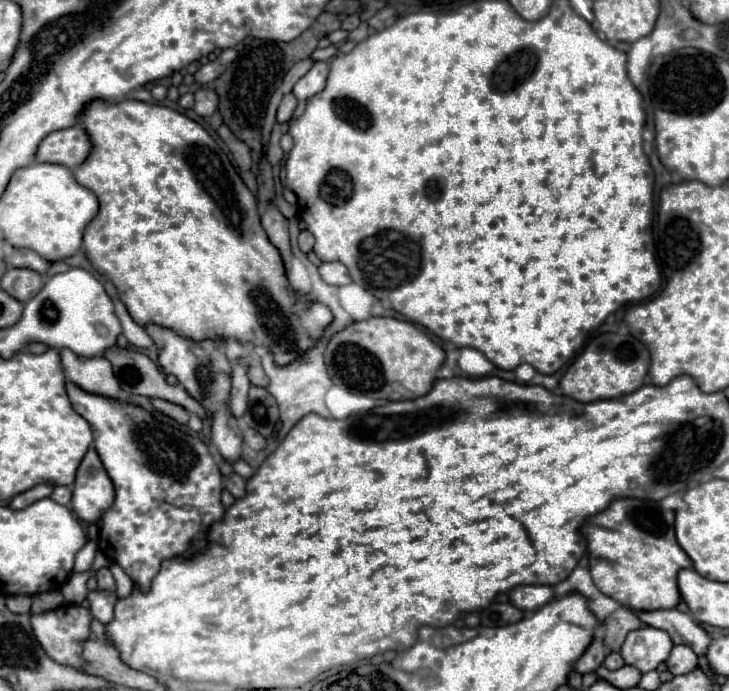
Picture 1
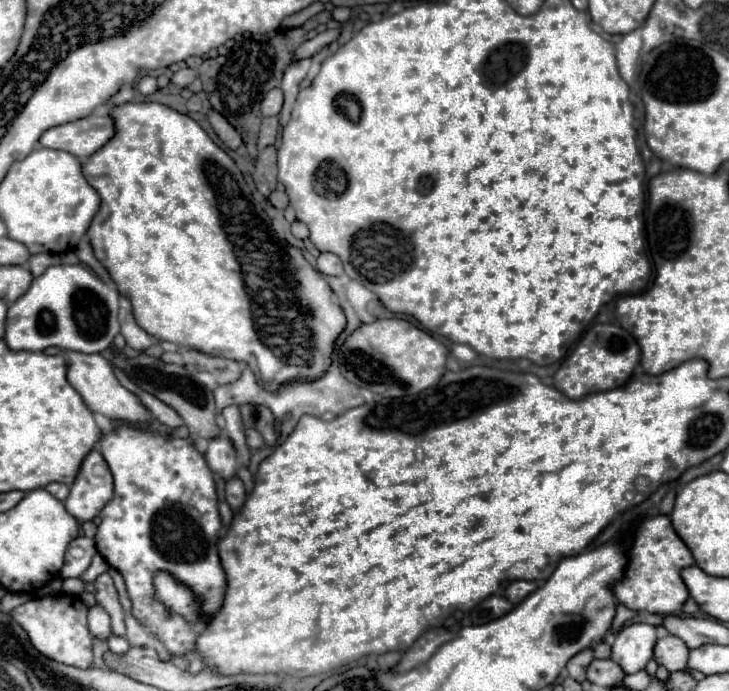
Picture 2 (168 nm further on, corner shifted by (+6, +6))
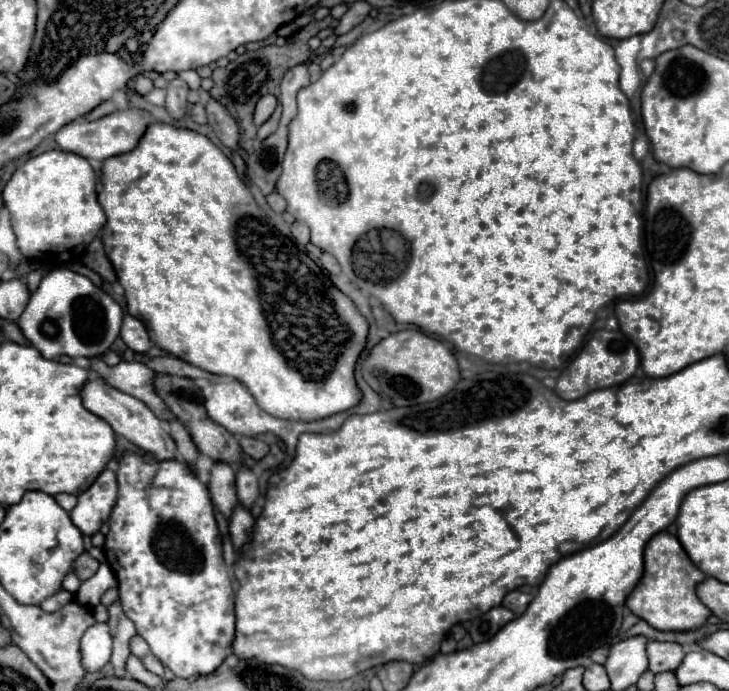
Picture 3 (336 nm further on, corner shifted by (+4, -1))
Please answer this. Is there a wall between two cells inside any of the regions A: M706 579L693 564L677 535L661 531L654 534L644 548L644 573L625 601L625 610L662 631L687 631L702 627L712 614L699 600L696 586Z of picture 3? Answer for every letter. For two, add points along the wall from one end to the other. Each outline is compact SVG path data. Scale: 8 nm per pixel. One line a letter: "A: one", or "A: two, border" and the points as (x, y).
A: one

